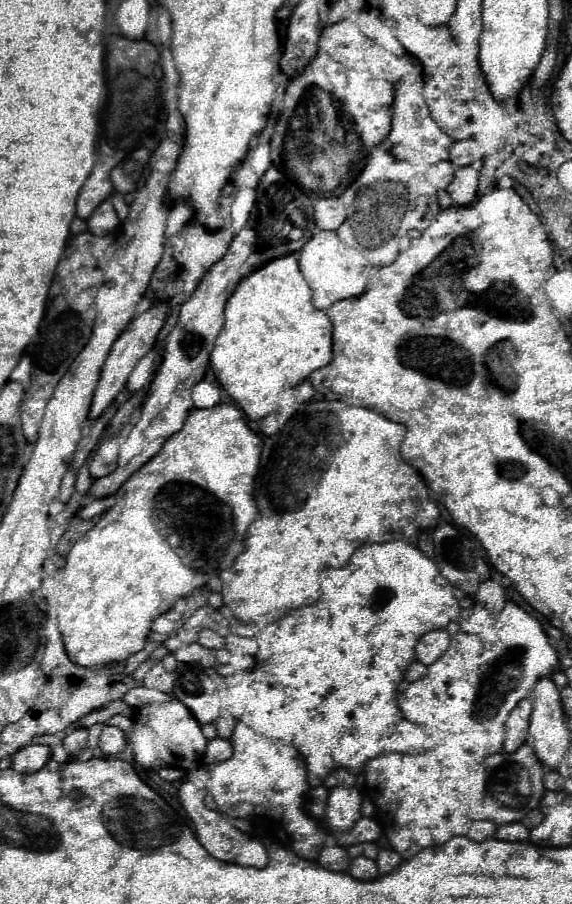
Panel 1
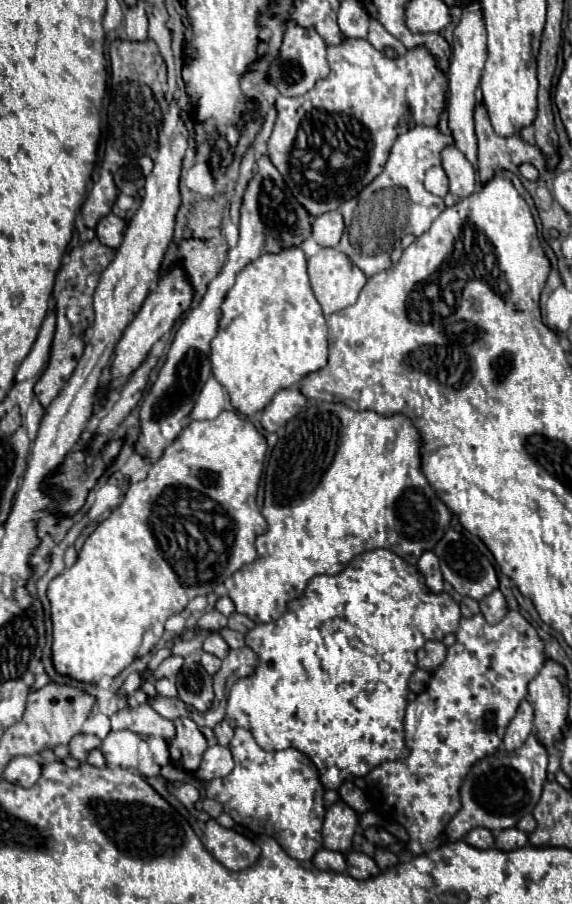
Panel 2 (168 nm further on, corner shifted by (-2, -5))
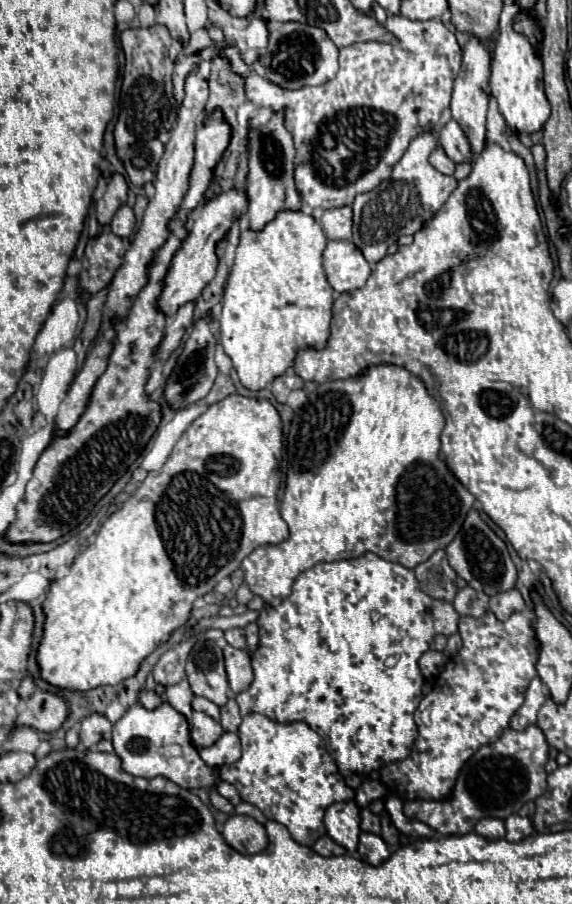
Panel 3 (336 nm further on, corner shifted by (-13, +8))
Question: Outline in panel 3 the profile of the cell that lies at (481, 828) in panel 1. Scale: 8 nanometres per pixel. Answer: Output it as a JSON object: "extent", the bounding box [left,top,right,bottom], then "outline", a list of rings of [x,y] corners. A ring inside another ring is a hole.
{"extent":[476,818,506,840],"outline":[[[482,818],[476,824],[476,832],[488,840],[498,840],[504,838],[506,828],[504,828],[504,820],[500,818]]]}

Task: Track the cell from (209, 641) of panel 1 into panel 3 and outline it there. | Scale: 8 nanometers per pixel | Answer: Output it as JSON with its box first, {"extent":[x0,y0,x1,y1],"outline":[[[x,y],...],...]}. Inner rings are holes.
{"extent":[224,628,246,648],"outline":[[[232,628],[232,630],[226,630],[224,632],[224,638],[226,638],[226,642],[230,644],[230,646],[234,646],[234,648],[244,648],[244,644],[246,644],[246,640],[244,640],[244,628]]]}

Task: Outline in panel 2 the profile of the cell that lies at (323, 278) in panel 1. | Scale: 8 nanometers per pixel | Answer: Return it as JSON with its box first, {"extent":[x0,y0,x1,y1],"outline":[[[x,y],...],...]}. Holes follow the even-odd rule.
{"extent":[301,239,367,315],"outline":[[[305,239],[301,243],[301,247],[307,255],[311,287],[313,287],[313,293],[315,293],[319,305],[323,307],[323,313],[331,315],[331,313],[341,311],[343,307],[349,307],[351,303],[355,303],[355,299],[359,297],[359,291],[363,289],[363,283],[367,281],[367,277],[361,273],[361,269],[357,269],[351,263],[351,259],[347,259],[347,255],[343,255],[335,247],[319,247],[313,239]]]}

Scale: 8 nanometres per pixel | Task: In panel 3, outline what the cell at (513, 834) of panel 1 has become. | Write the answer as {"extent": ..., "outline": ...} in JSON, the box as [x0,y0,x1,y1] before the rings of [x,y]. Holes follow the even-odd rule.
{"extent":[506,814,534,842],"outline":[[[512,814],[506,818],[506,840],[508,842],[520,842],[532,832],[534,832],[534,826],[530,818],[522,818],[518,814]]]}

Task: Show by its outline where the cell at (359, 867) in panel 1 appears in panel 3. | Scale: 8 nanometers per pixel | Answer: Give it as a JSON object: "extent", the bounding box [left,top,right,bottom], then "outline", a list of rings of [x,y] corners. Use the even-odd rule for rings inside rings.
{"extent":[358,832,390,866],"outline":[[[362,832],[360,842],[358,842],[358,854],[364,862],[370,862],[372,866],[378,866],[380,862],[384,862],[390,856],[390,850],[380,836]]]}

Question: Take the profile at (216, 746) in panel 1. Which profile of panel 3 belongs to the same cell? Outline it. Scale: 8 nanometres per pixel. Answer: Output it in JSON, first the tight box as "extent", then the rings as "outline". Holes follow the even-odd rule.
{"extent":[198,732,240,768],"outline":[[[224,732],[216,744],[200,748],[198,752],[206,766],[220,768],[224,764],[234,764],[240,758],[240,738],[234,732]]]}

